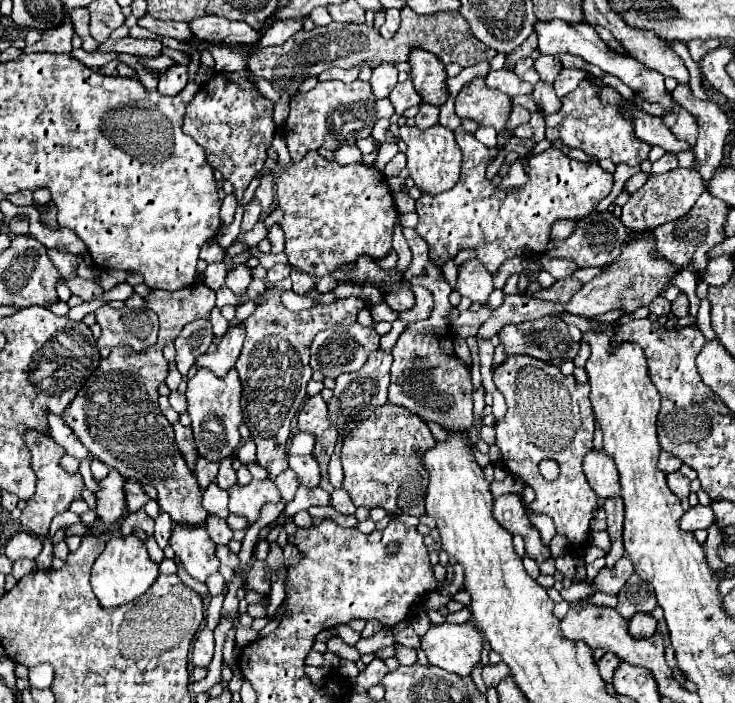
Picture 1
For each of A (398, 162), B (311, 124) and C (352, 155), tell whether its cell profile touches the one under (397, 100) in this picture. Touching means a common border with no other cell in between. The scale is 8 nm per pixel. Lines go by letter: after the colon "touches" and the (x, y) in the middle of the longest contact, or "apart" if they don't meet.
A: apart
B: touches (391, 104)
C: apart

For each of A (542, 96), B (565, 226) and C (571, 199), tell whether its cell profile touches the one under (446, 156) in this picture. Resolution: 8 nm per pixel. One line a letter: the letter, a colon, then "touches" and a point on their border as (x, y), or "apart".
A: apart
B: apart
C: touches (459, 173)

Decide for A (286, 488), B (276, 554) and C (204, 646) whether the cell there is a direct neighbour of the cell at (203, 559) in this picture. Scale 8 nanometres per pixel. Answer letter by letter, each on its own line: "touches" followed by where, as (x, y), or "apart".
A: apart
B: apart
C: apart

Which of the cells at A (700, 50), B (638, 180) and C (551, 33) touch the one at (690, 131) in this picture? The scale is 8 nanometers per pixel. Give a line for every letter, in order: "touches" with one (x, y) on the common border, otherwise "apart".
A: apart
B: apart
C: touches (669, 109)

